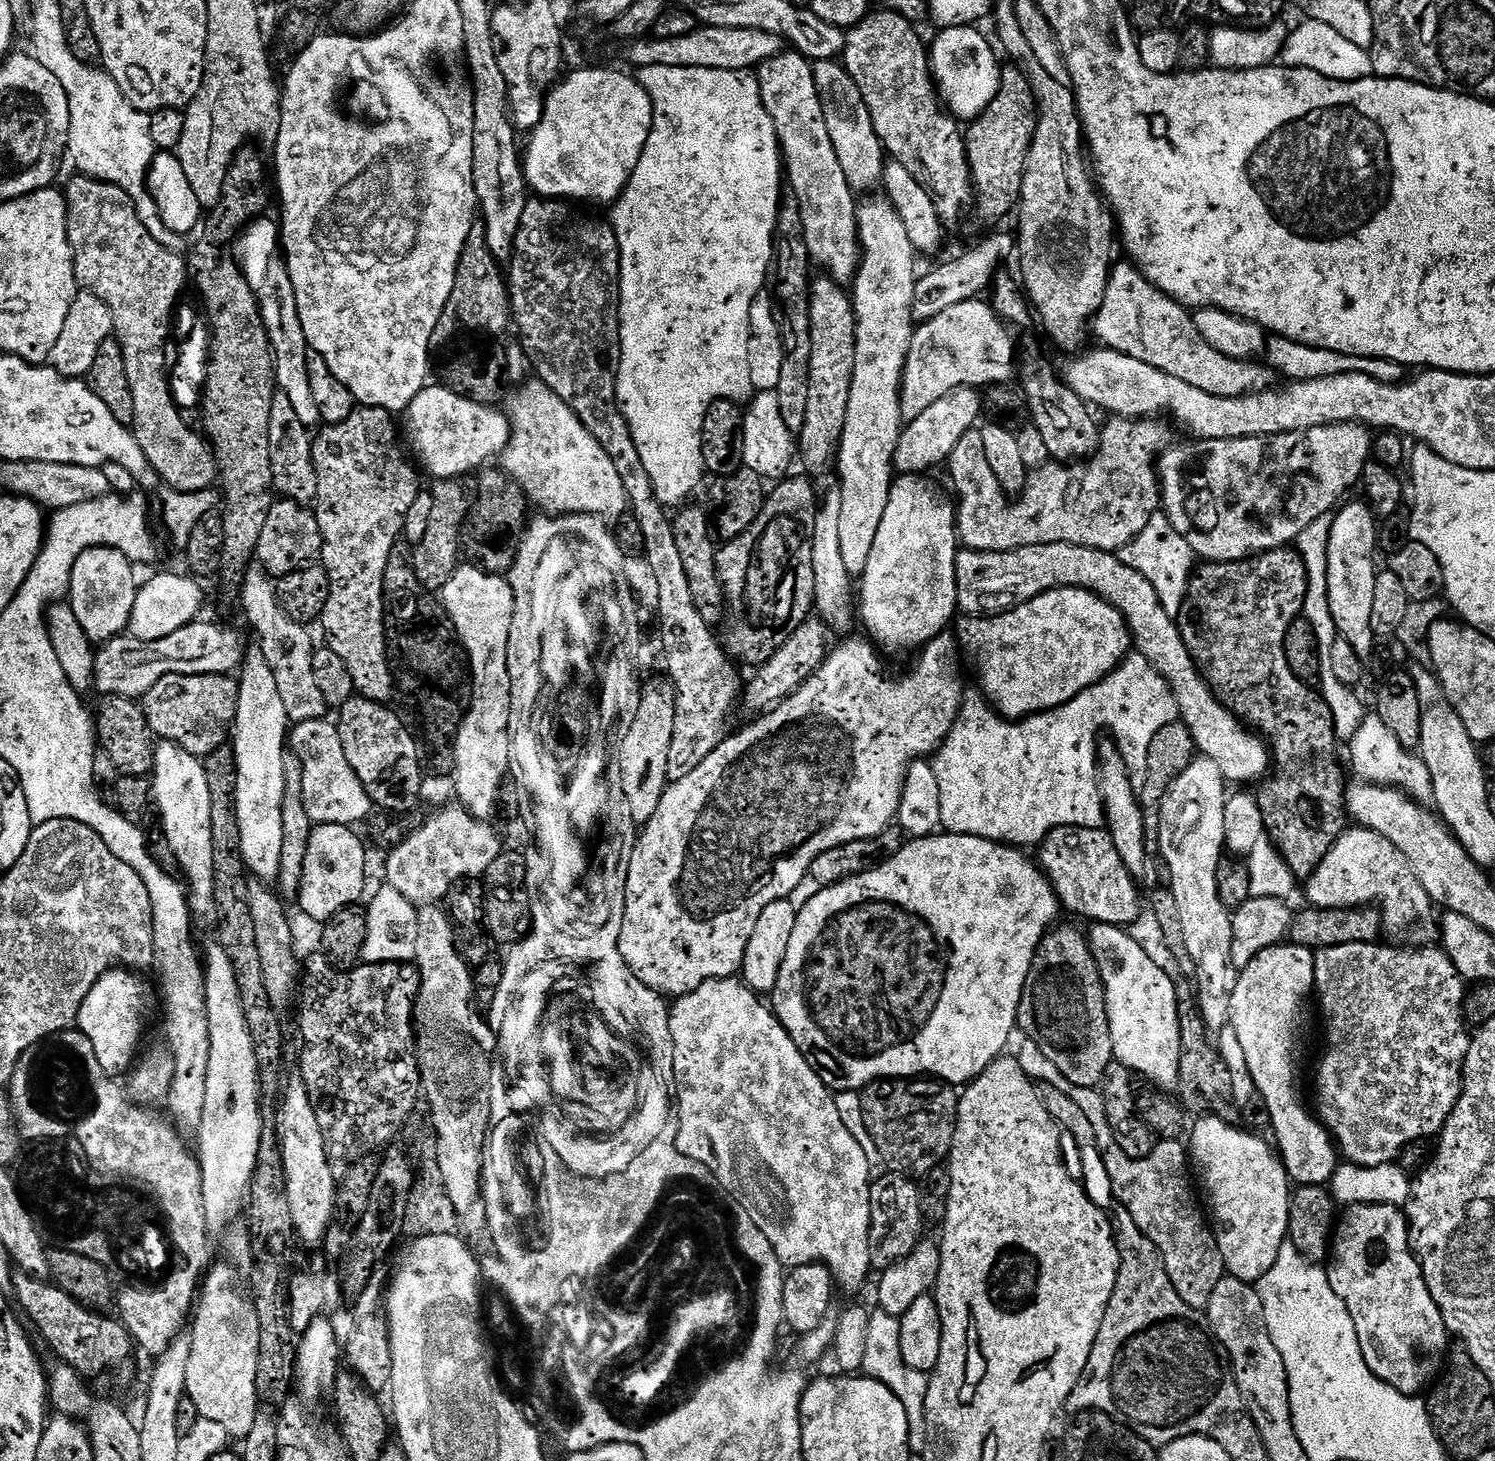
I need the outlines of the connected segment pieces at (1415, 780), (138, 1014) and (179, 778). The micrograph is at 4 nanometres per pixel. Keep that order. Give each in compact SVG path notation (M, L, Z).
M1375 714L1365 715L1362 726L1358 726L1358 734L1347 741L1346 748L1352 755L1352 768L1361 781L1370 784L1383 784L1390 788L1399 788L1401 792L1412 797L1417 802L1432 800L1432 779L1430 770L1426 770L1423 760L1415 751L1403 748L1386 730L1382 718Z
M124 966L111 968L106 974L102 974L102 978L94 982L94 990L90 990L86 1002L82 1002L76 1019L78 1031L90 1038L94 1054L98 1054L98 1066L102 1066L104 1076L108 1078L116 1078L112 1076L120 1076L124 1071L125 1075L133 1067L141 1051L140 1039L148 1024L152 992L140 976L143 975Z
M157 743L150 779L155 807L160 807L159 823L176 855L176 860L180 863L180 871L186 881L190 912L196 918L215 917L214 838L210 830L210 785L206 782L206 770L201 757L191 756L177 744Z

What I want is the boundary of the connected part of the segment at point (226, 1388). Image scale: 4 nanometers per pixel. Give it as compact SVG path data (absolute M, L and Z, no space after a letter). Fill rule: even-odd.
M214 1264L205 1278L202 1282L202 1295L198 1300L200 1313L196 1316L196 1340L191 1341L192 1353L186 1370L186 1396L194 1402L201 1417L224 1426L229 1437L243 1438L250 1434L258 1411L255 1378L258 1373L259 1318L255 1303L248 1296L244 1297L235 1284L230 1265Z

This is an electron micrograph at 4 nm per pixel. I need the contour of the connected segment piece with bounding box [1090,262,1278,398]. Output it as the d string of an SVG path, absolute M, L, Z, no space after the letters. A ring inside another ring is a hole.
M1131 262L1117 263L1109 272L1100 309L1090 321L1090 332L1093 337L1097 336L1101 340L1099 343L1103 347L1126 354L1130 358L1138 358L1138 362L1146 362L1146 366L1154 366L1154 370L1162 370L1170 374L1170 378L1182 378L1182 382L1198 386L1198 390L1206 390L1206 394L1211 396L1238 398L1255 392L1267 392L1278 380L1277 373L1263 363L1232 360L1226 354L1211 348L1202 338L1202 334L1198 334L1189 309L1185 305L1177 304L1165 292L1159 292Z

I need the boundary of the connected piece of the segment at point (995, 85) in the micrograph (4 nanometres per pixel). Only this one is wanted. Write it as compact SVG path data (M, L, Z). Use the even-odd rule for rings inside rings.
M976 26L946 28L930 44L930 67L943 103L953 116L964 122L981 116L1000 89L1001 65L996 65L996 56L980 30Z

